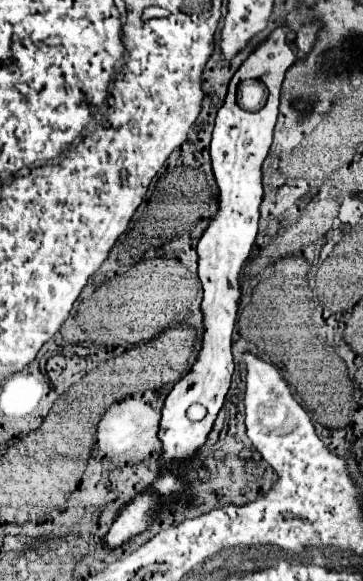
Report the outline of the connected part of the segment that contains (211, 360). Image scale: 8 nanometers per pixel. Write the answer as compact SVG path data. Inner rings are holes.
M280 25L262 43L258 43L258 47L248 55L248 59L234 73L226 101L218 111L214 133L212 133L212 143L210 143L210 155L212 155L212 171L214 171L214 177L220 189L220 195L218 195L220 209L198 243L198 277L204 287L202 349L196 361L192 363L192 369L180 381L174 383L172 391L164 399L160 431L158 431L158 439L162 443L162 455L158 459L160 475L156 477L156 481L150 485L148 491L138 493L126 505L122 505L114 523L104 535L106 547L112 547L112 549L120 547L122 543L150 529L148 511L152 507L154 493L164 495L164 497L184 497L192 489L192 481L188 477L182 477L180 471L198 455L198 451L206 443L212 423L220 407L224 405L224 397L230 389L230 379L234 373L230 343L232 343L232 331L234 331L234 323L236 323L240 299L242 299L242 271L246 267L246 261L250 257L250 251L252 251L252 245L258 233L258 217L260 217L258 207L262 201L260 167L272 143L272 131L274 131L276 117L278 117L278 103L280 103L278 99L280 99L280 85L282 85L284 73L296 61L294 35L296 35L294 29L290 29L288 25ZM242 79L264 81L270 93L266 107L254 113L240 109L240 105L236 103L236 87ZM194 403L206 407L206 417L200 421L190 421L186 415L188 407Z

